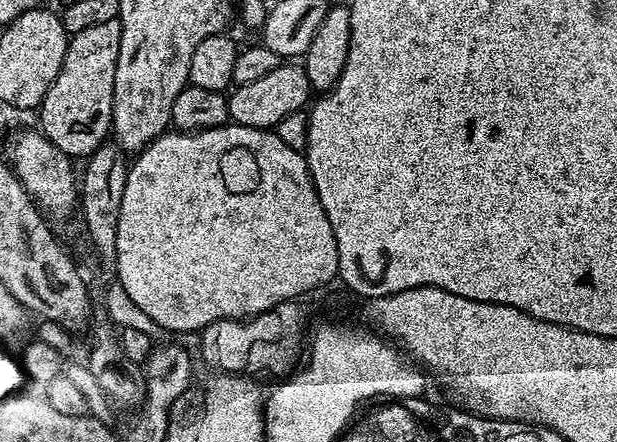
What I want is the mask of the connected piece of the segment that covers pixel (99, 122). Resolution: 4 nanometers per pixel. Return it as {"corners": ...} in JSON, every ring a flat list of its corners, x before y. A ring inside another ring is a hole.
{"corners":[[117,19,73,33,66,41,64,62,58,67,56,82,48,86,48,94,44,94,36,115,42,123,42,135,68,157,90,157,111,135,116,58,120,58,121,37,122,22]]}

